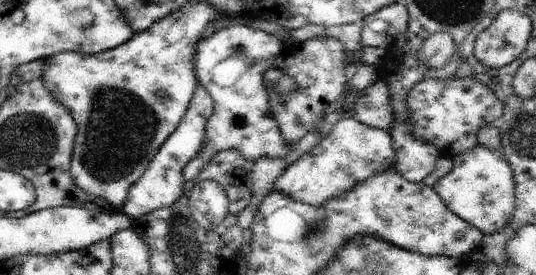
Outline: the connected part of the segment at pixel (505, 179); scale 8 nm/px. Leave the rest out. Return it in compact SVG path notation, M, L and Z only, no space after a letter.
M479 145L456 155L452 161L452 170L436 181L434 191L454 215L480 229L485 236L500 233L512 221L516 201L513 169L503 151L490 151Z

